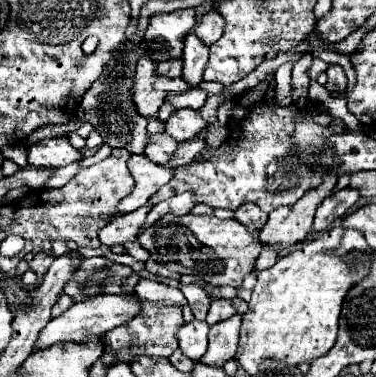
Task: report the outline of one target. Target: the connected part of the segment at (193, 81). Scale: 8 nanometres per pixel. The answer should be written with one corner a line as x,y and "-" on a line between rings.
194,33
186,35
186,47
182,59
184,59
182,79
188,83
188,87
198,87
202,83
204,65
208,61
208,47

